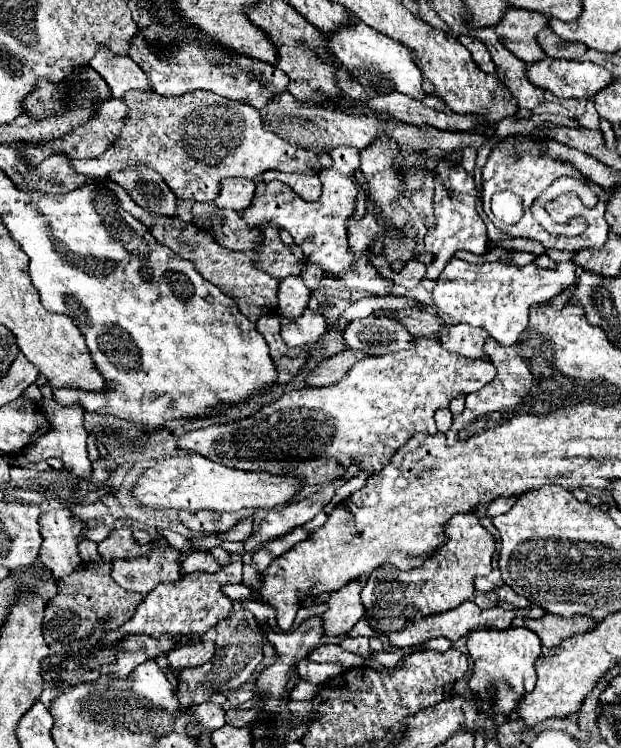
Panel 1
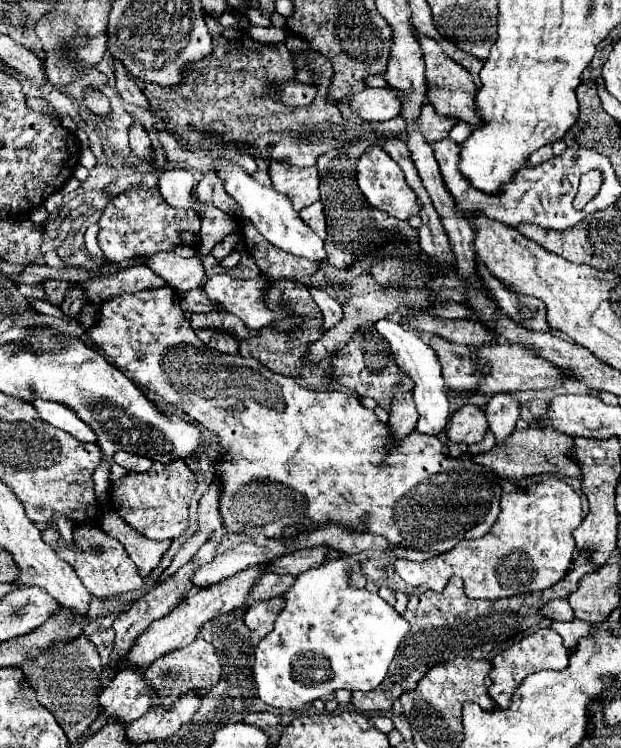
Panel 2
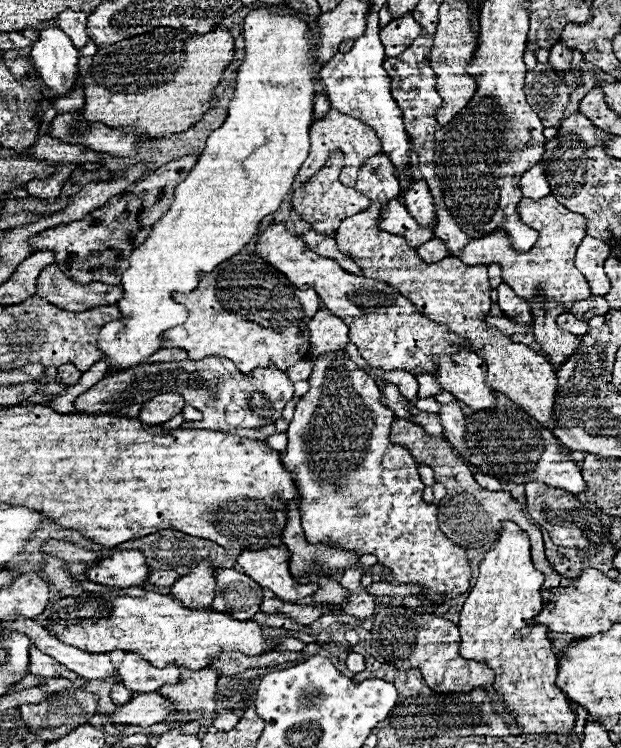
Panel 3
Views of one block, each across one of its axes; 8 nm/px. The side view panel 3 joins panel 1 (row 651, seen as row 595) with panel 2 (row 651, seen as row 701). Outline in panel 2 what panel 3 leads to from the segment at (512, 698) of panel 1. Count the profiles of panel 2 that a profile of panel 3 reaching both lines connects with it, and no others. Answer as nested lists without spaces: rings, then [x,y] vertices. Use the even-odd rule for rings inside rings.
[[[540,628],[538,632],[522,638],[520,642],[512,644],[508,650],[500,652],[494,660],[492,660],[492,670],[490,670],[490,680],[492,686],[488,688],[490,698],[506,708],[510,704],[510,696],[514,692],[514,688],[532,672],[538,670],[564,670],[568,664],[568,650],[562,644],[562,638],[552,630],[552,628]]]

